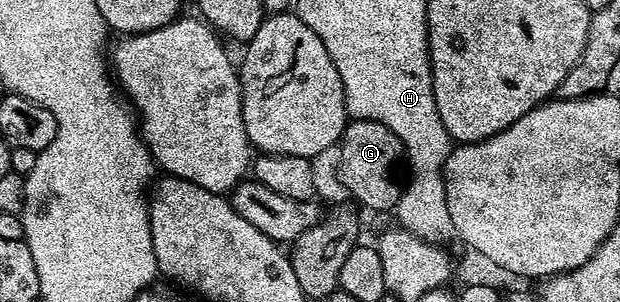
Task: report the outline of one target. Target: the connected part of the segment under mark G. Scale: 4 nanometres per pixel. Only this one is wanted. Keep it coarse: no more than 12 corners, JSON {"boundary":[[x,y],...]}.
{"boundary":[[348,120],[339,177],[356,206],[399,201],[403,144],[376,121]]}

